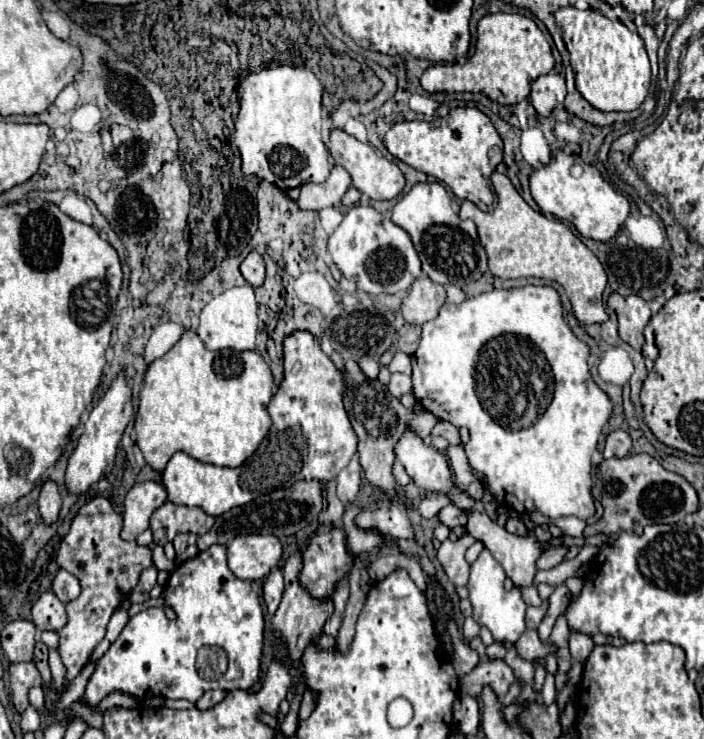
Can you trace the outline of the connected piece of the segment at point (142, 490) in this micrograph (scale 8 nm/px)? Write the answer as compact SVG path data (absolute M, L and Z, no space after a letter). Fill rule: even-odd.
M139 482L135 484L125 498L123 514L123 540L135 540L141 532L149 528L151 514L167 502L167 492L157 482Z

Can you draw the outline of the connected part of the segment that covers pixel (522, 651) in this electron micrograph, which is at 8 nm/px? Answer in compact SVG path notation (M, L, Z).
M531 628L521 636L521 640L515 642L515 648L521 658L545 658L551 652L549 648L553 648L553 654L557 654L557 648L553 644L541 644L535 630Z

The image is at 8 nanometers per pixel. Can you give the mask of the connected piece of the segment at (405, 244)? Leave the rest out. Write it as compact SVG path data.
M351 206L345 212L343 222L331 234L327 250L343 276L369 294L395 294L399 290L409 290L421 276L421 262L409 234L391 220L383 218L371 206Z

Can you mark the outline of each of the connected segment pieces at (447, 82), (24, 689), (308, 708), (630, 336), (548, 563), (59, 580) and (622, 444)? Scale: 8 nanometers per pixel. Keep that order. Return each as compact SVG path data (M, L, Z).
M487 14L477 26L475 54L465 64L433 64L421 76L421 86L429 94L437 92L483 92L503 106L519 104L529 96L531 82L547 74L555 60L551 46L539 26L519 14Z
M33 662L25 664L11 664L9 668L9 694L15 710L23 714L25 702L29 702L29 688L41 686L41 674Z
M305 690L305 692L303 692L303 700L301 700L301 712L299 712L299 720L307 720L307 718L309 718L309 714L313 712L315 700L317 700L317 694L315 694L315 692L311 692L311 690Z
M611 294L607 300L609 308L615 310L617 318L619 318L619 336L623 342L627 342L629 346L641 350L641 346L645 344L643 338L643 328L651 318L651 310L649 304L641 298L641 296L619 296L619 294Z
M551 546L551 548L547 548L545 550L545 554L541 556L541 560L537 562L537 566L539 568L553 568L553 566L557 566L557 564L561 564L563 562L563 558L565 558L565 554L567 554L567 546Z
M59 570L53 580L53 592L61 602L71 602L81 594L81 586L79 586L79 580L71 572Z
M615 430L607 436L603 458L625 458L631 452L631 438L625 430Z

